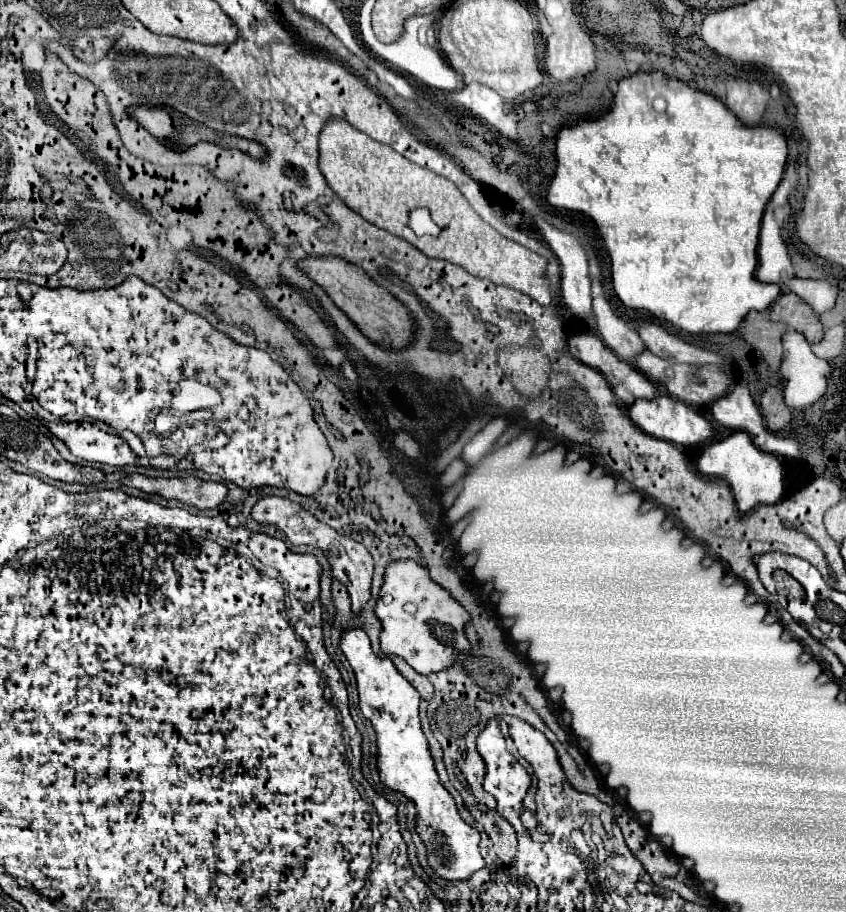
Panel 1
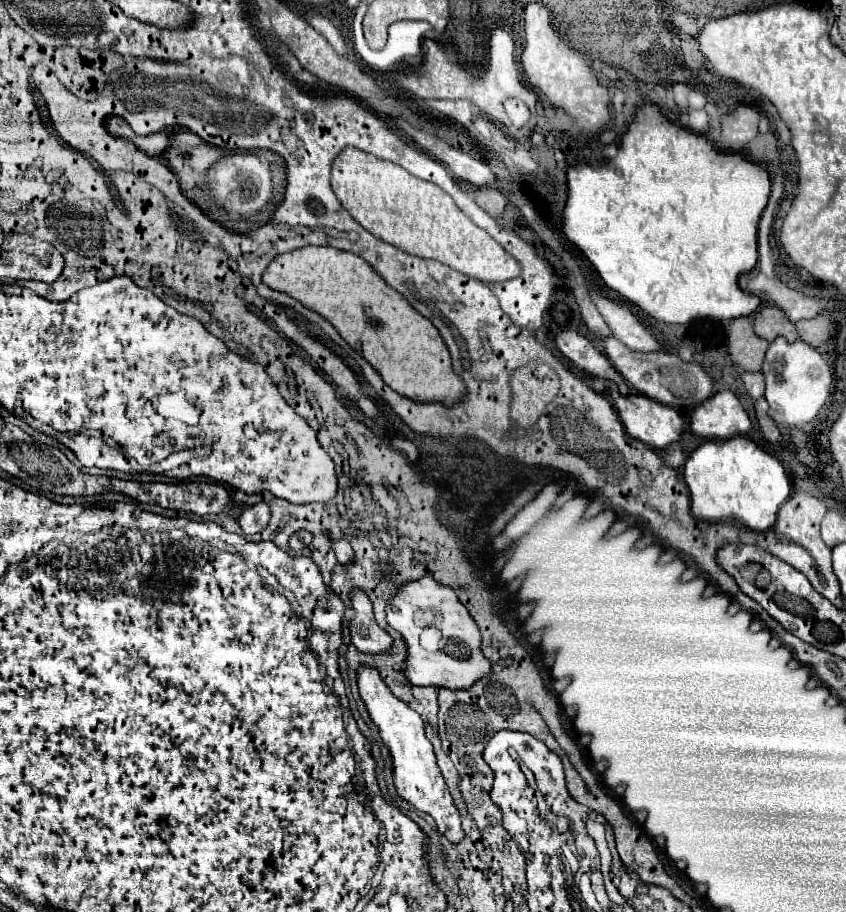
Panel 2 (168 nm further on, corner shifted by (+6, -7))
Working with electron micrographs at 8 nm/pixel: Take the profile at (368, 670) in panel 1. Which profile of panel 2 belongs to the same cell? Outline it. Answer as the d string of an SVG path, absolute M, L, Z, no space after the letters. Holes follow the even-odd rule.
M371 667L359 669L359 691L361 691L361 697L367 705L367 711L373 719L373 723L379 727L381 737L391 751L393 767L395 767L395 787L397 787L399 797L409 801L415 809L429 813L437 821L439 831L451 843L463 841L465 833L461 829L459 811L453 805L453 797L445 785L441 771L439 771L439 765L437 765L437 759L433 753L433 745L425 737L425 729L423 729L423 721L421 721L419 713L409 709L403 701L395 699L395 695L391 695L391 691L381 681L377 669L371 669Z

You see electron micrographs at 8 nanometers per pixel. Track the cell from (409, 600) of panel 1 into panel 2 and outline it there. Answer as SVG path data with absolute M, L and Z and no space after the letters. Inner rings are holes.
M423 577L401 587L395 593L395 599L389 603L387 621L407 641L409 655L405 663L405 675L413 685L447 687L457 691L467 689L475 681L491 675L491 663L481 651L481 633L475 619L459 601L455 591L447 585L441 585L433 577ZM425 629L437 629L441 633L441 641L435 651L429 651L421 645L421 633Z

